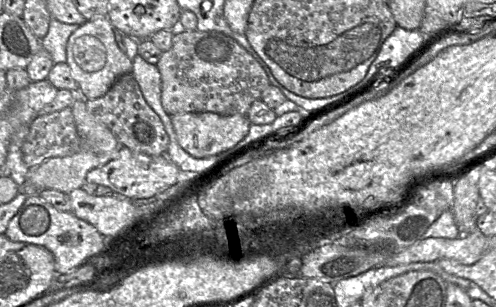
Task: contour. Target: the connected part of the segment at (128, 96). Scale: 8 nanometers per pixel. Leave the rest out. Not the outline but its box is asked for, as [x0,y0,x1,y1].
[86,73,169,155]

